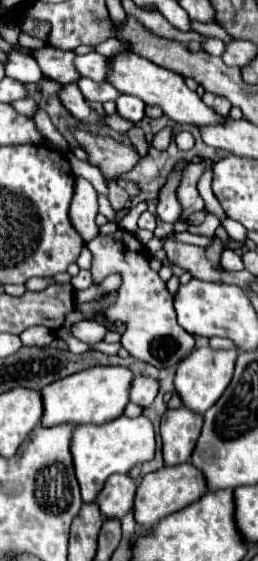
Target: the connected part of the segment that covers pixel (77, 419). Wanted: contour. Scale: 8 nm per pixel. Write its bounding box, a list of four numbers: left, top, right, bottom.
[42,366,134,426]

